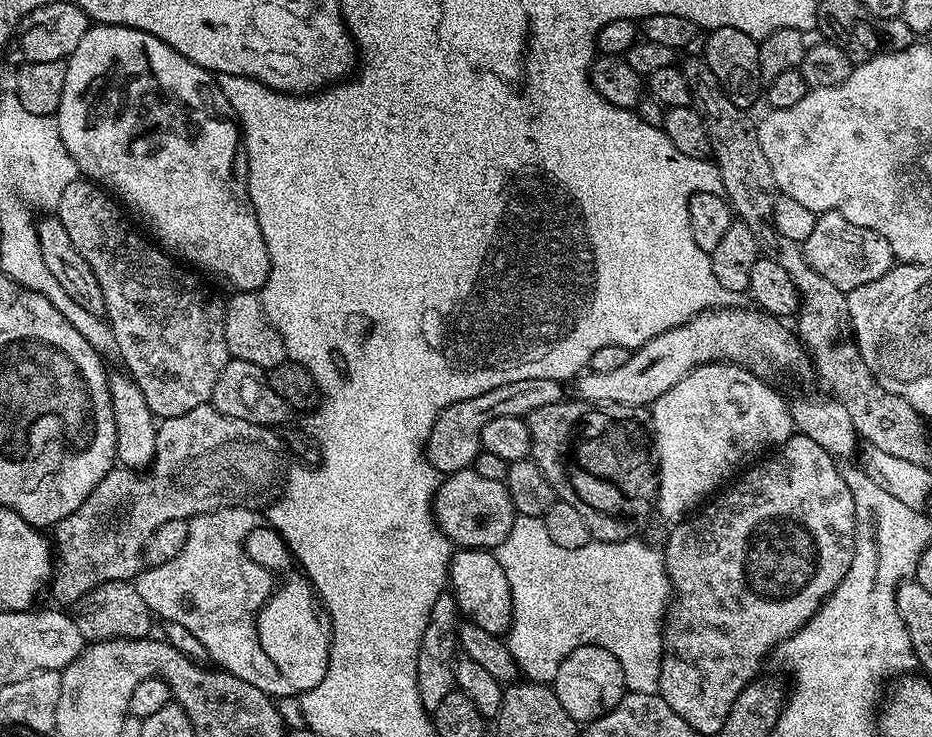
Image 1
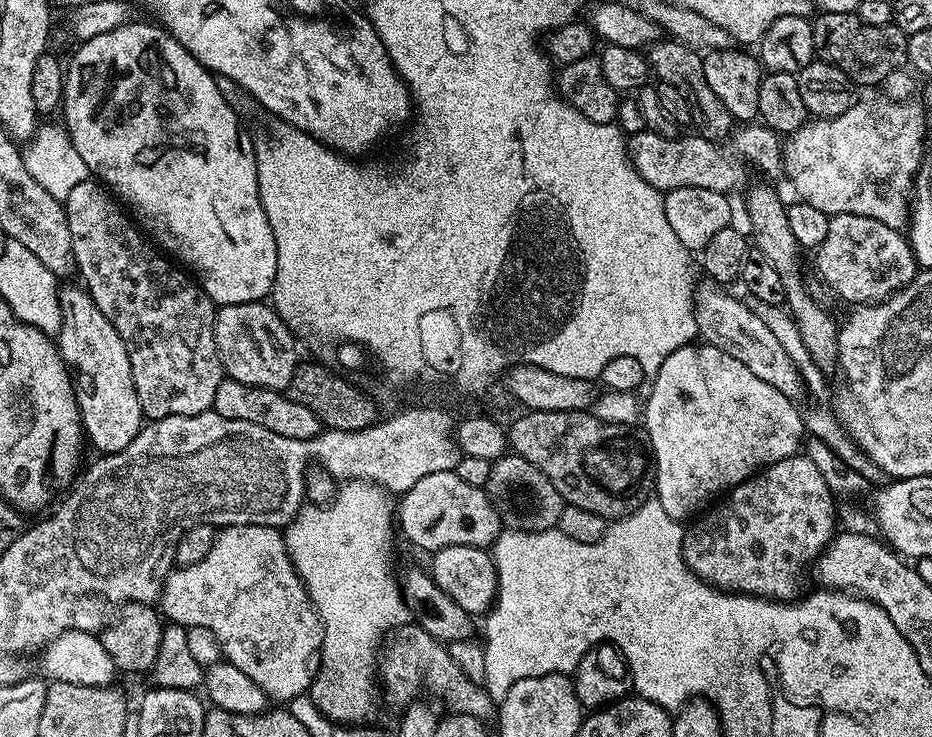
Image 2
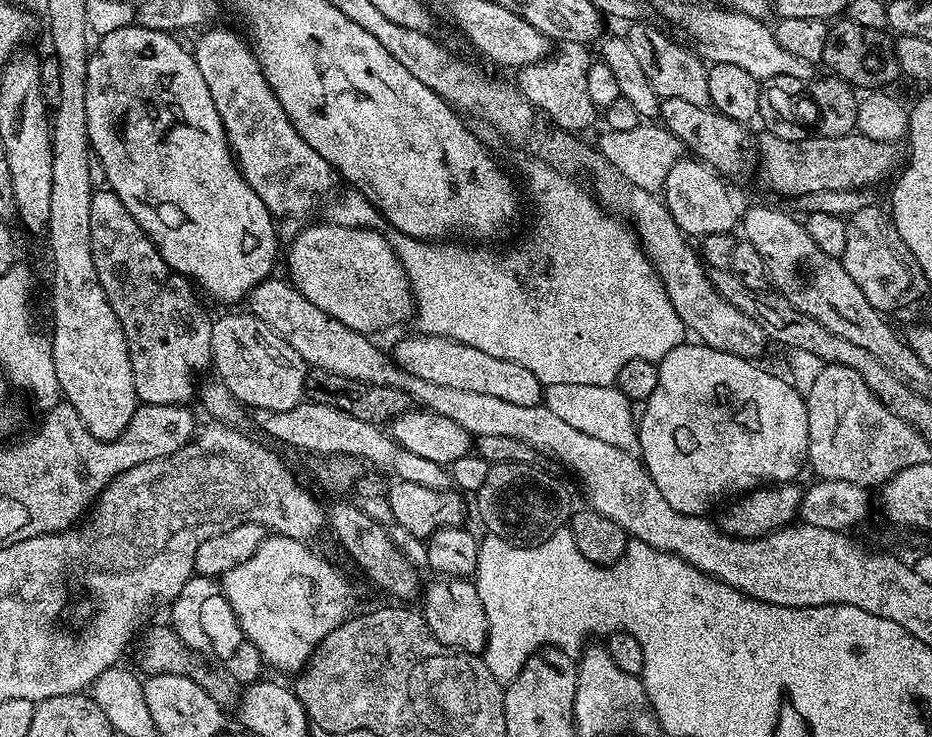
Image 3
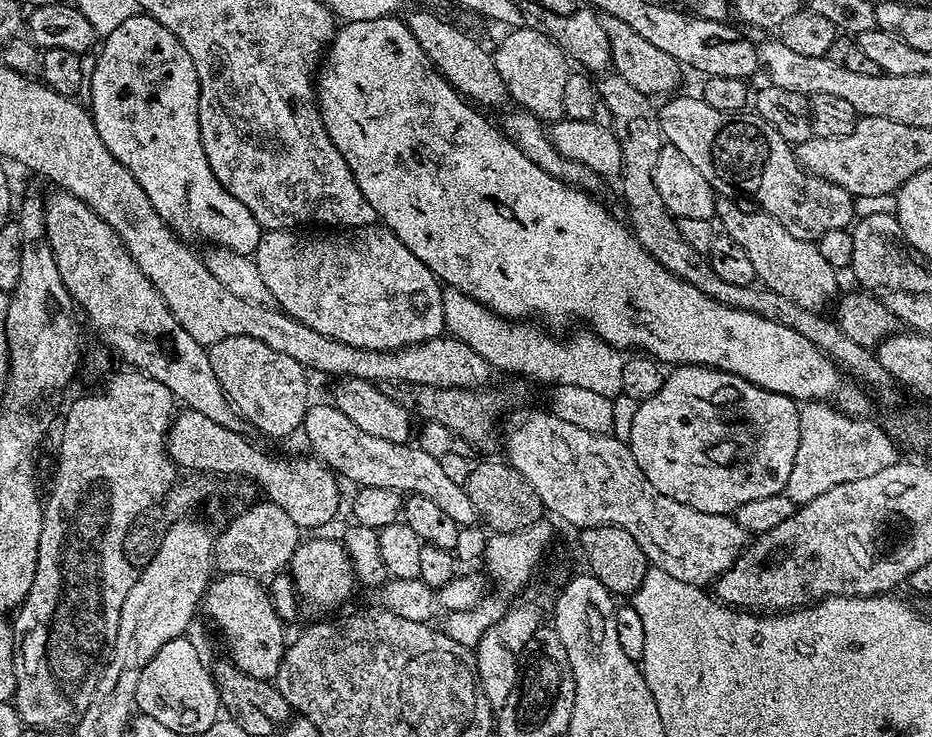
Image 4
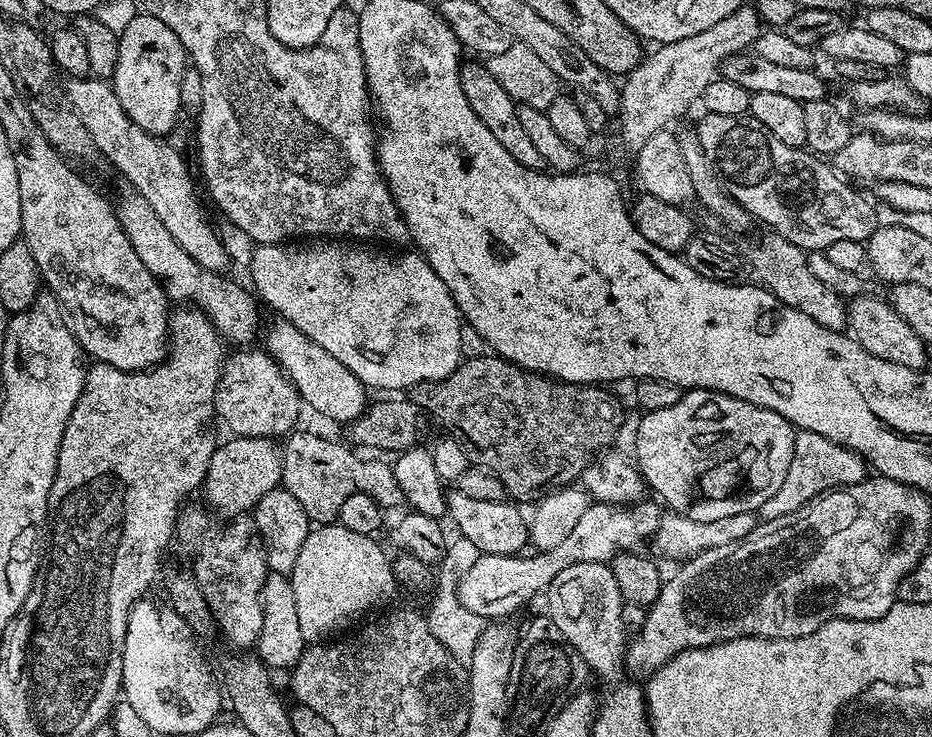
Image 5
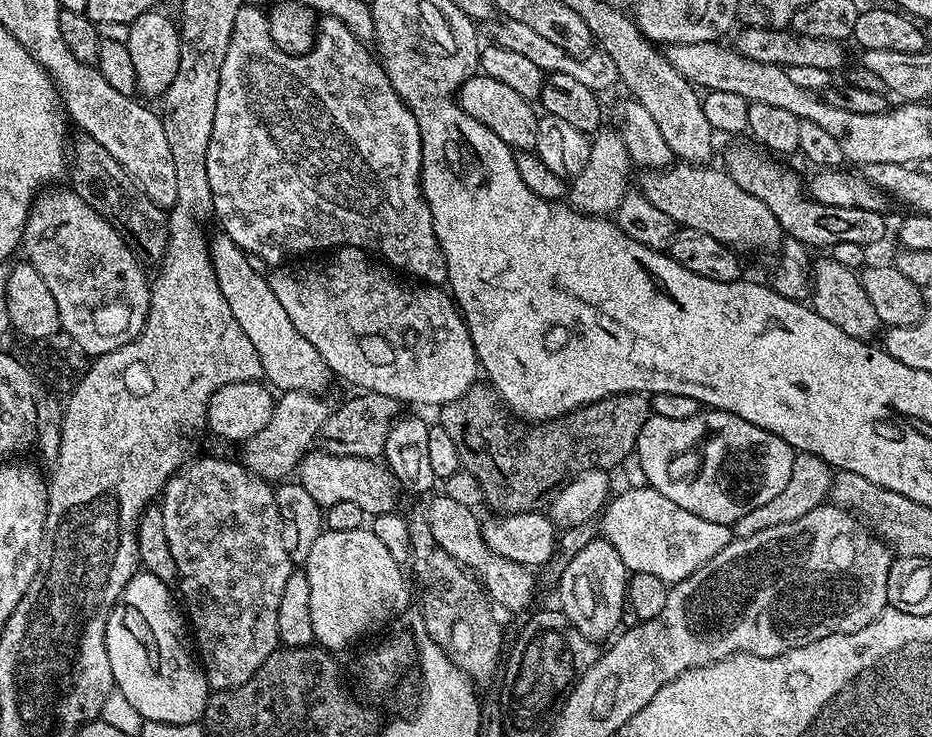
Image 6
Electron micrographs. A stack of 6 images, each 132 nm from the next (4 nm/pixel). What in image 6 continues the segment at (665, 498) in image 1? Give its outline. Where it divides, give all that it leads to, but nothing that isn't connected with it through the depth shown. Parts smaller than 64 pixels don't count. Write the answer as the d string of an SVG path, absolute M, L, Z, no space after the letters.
M701 410L690 418L649 416L636 439L636 453L646 472L648 487L666 494L670 502L678 502L682 510L690 510L698 518L729 526L735 525L742 514L750 514L750 510L758 510L758 506L766 506L770 498L782 494L786 482L790 482L790 470L797 455L778 434L770 434L770 430L762 430L762 426L754 426L754 422L746 422L729 412L715 410Z

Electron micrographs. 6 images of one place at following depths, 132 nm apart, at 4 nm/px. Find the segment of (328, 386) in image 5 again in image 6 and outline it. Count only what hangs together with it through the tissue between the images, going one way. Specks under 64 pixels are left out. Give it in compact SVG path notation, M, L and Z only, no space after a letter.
M213 235L208 248L218 287L222 290L235 321L245 330L251 345L258 352L258 358L261 359L263 379L273 389L280 388L281 393L323 393L323 388L328 383L333 383L332 371L326 366L322 354L318 354L318 350L314 350L314 346L310 346L310 342L306 342L306 338L302 338L302 334L294 330L294 322L290 322L286 310L282 310L278 298L274 298L274 290L268 284L268 276L255 268L257 265L248 253L243 252L229 236Z

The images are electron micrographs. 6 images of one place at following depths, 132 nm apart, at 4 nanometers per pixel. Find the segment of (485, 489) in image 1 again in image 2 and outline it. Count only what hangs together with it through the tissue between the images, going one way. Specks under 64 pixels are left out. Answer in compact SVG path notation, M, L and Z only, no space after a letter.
M454 470L435 471L419 482L414 482L398 500L398 528L414 547L431 554L448 545L468 545L488 548L502 531L487 491L467 485Z

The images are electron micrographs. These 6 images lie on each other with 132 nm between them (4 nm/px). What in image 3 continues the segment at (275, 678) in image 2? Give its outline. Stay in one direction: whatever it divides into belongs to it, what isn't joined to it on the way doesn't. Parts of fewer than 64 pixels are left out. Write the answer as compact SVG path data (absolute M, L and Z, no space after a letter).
M275 534L265 535L262 546L246 558L234 570L230 570L222 578L224 596L234 610L246 638L258 646L258 654L264 659L269 669L277 668L280 672L296 674L308 663L314 650L339 624L353 615L352 607L356 604L356 596L348 585L348 580L328 560L323 560L318 553L303 540L286 538Z

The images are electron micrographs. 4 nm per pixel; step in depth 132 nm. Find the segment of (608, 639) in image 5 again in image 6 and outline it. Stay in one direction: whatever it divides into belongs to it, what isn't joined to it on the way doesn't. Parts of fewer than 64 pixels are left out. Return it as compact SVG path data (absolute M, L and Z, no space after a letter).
M597 538L579 550L570 566L567 566L558 587L559 611L586 638L597 642L607 641L621 627L624 619L629 575L618 550L614 550L608 540Z

